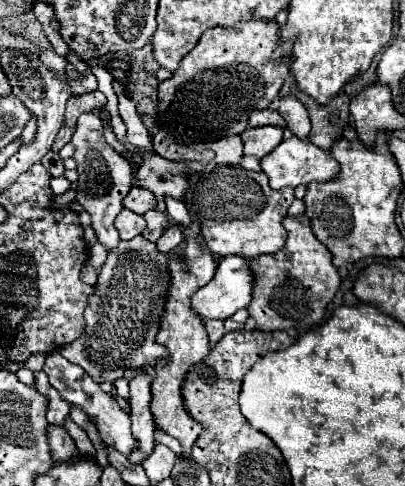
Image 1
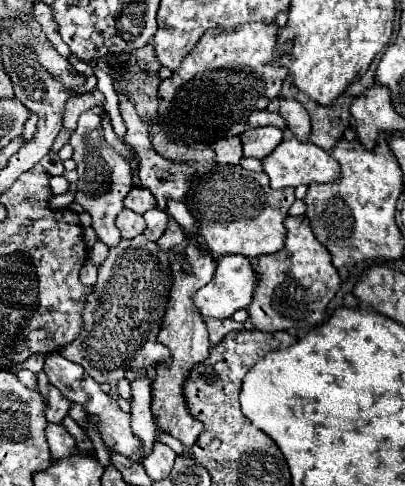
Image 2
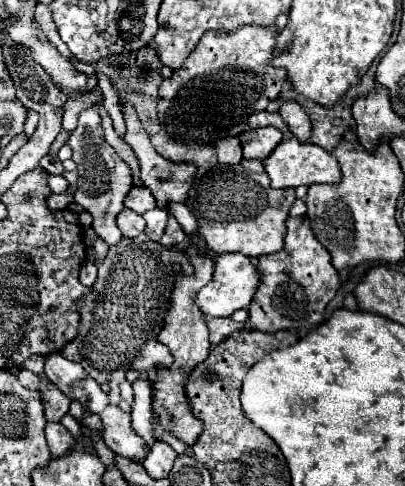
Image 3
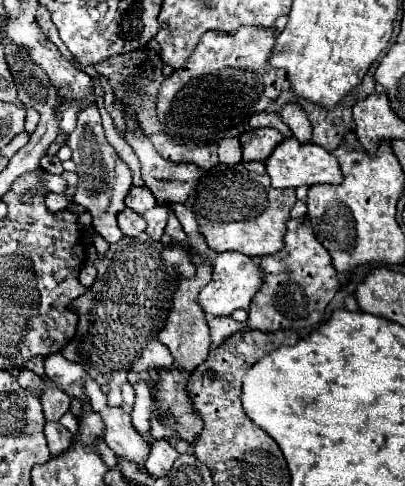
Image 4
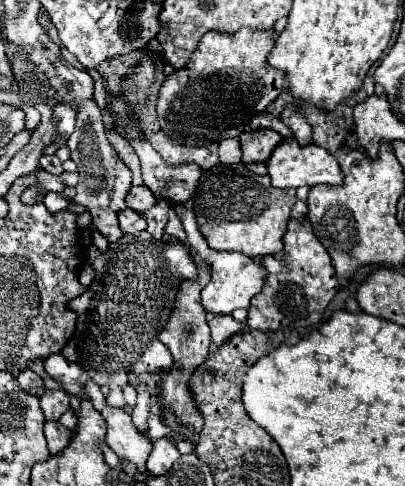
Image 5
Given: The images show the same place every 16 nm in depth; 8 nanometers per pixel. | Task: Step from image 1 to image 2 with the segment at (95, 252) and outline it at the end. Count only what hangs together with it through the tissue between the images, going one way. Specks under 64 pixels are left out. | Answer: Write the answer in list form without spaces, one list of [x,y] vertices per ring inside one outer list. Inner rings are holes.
[[[96,242],[92,246],[92,252],[90,252],[90,264],[94,264],[96,268],[100,268],[100,264],[106,260],[106,256],[108,256],[108,248],[104,244]]]

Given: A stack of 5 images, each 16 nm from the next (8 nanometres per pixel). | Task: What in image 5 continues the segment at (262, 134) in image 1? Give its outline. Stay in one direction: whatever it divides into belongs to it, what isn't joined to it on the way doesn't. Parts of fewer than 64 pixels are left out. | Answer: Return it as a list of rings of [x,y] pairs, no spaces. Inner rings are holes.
[[[258,128],[244,132],[240,136],[242,144],[242,162],[266,162],[268,156],[274,152],[274,148],[282,142],[280,132],[272,128]]]

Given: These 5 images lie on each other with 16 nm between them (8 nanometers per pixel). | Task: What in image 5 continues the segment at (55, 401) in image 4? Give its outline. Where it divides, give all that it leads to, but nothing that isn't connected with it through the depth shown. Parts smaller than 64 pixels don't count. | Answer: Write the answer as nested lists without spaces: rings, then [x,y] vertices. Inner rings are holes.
[[[46,388],[44,396],[40,398],[40,404],[46,420],[60,420],[60,416],[70,408],[70,398],[62,390]]]

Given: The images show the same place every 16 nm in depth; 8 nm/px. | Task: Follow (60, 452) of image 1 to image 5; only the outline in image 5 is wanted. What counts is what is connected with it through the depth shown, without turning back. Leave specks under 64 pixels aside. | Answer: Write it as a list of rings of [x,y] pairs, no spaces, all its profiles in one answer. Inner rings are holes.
[[[52,420],[46,422],[44,432],[46,432],[46,440],[48,440],[48,448],[50,448],[52,456],[60,454],[72,440],[72,432],[68,428],[64,428],[60,422],[52,422]]]

